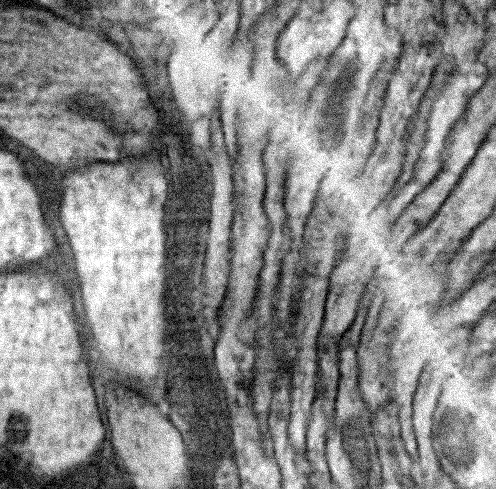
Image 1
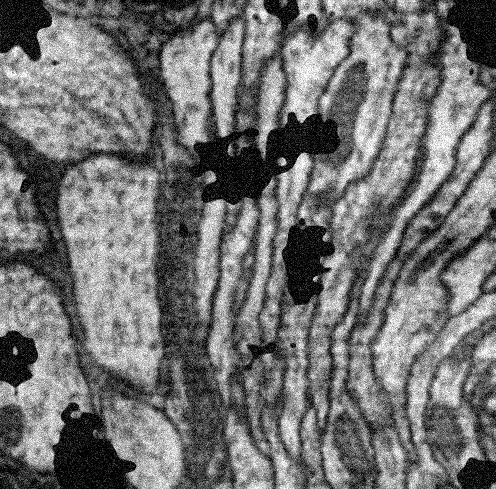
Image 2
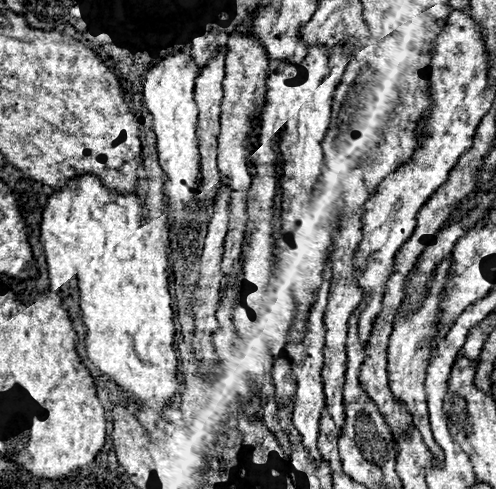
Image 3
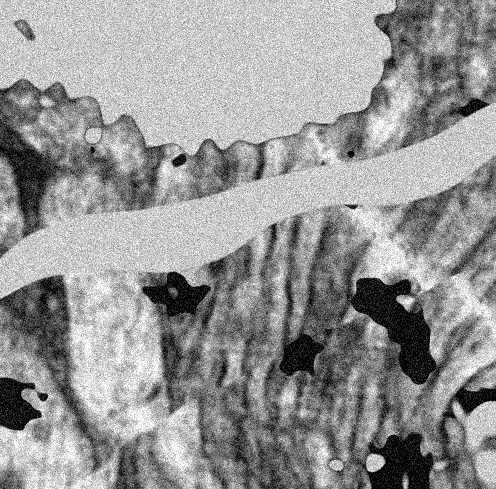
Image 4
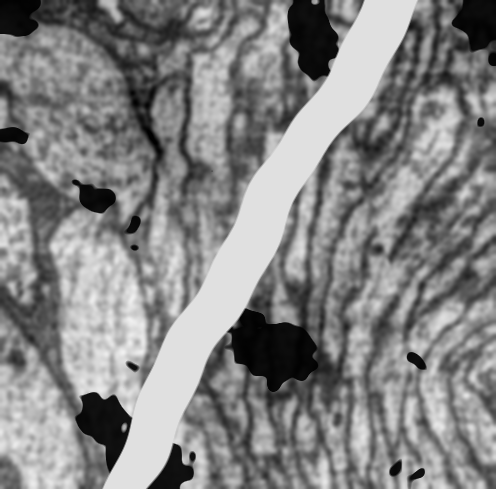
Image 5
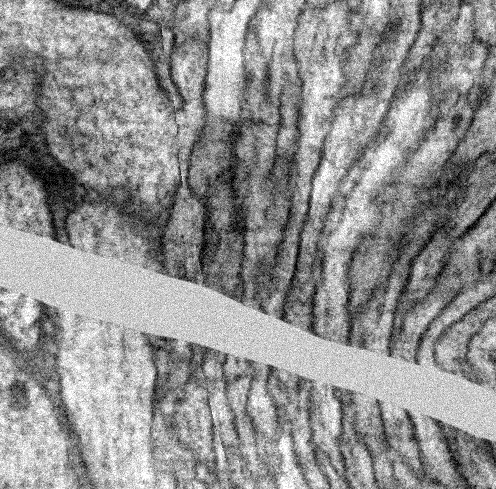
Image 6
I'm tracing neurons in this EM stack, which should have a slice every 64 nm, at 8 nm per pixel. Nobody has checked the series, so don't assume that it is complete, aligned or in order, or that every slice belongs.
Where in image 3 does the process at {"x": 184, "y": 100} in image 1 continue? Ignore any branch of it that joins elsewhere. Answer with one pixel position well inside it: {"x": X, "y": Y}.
{"x": 169, "y": 92}

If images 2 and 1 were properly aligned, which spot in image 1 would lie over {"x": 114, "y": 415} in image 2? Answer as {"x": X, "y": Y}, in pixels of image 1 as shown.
{"x": 121, "y": 425}

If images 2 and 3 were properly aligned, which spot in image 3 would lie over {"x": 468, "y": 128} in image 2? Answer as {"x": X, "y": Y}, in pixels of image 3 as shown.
{"x": 485, "y": 110}

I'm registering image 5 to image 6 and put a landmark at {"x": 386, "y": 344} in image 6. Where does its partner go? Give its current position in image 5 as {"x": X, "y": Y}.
{"x": 400, "y": 409}

